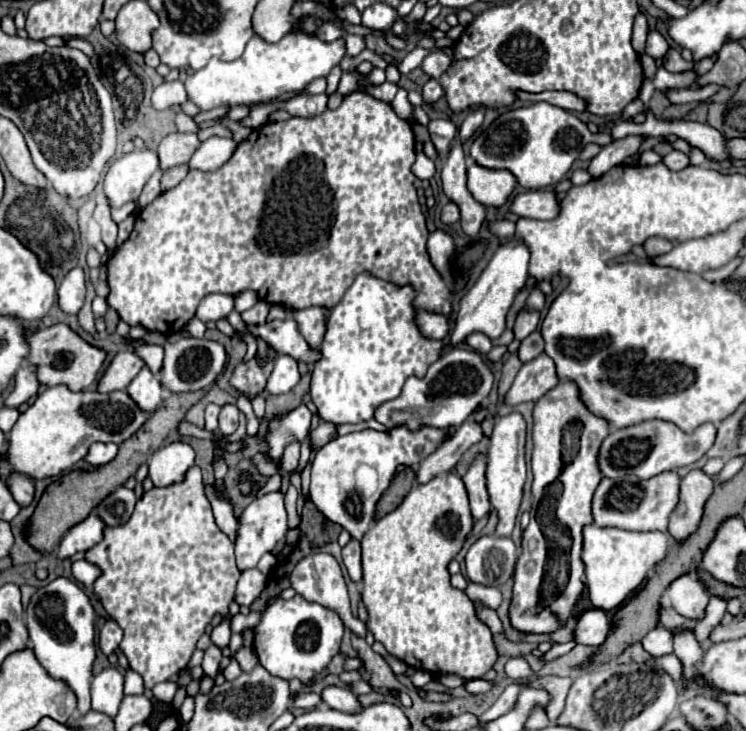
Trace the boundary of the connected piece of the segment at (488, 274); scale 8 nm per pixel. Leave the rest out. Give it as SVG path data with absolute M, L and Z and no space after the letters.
M510 239L510 241L506 241L504 245L498 247L494 257L490 259L488 267L482 271L480 279L460 299L460 307L458 307L458 313L456 313L454 327L452 327L450 335L448 335L448 341L444 343L446 349L456 347L470 333L476 333L476 331L482 331L490 339L496 339L496 337L500 337L504 333L504 329L506 329L506 313L508 313L516 293L524 287L526 277L528 277L528 259L530 259L530 253L528 253L526 245L520 243L520 241Z

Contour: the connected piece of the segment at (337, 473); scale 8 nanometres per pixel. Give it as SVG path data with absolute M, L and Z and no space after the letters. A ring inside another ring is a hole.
M396 427L388 433L384 431L358 431L350 435L342 435L328 445L324 445L312 463L312 479L310 479L310 499L318 507L318 511L346 529L354 539L362 539L368 527L374 523L376 503L382 493L390 487L394 473L403 471L405 466L416 468L434 449L444 441L444 429L424 427L420 431L408 431L406 427ZM360 465L370 465L378 473L378 489L370 495L362 495L356 487L356 469Z

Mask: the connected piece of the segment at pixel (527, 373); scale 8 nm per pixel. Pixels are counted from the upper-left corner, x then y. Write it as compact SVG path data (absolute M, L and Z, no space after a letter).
M542 353L536 359L524 363L524 367L518 371L514 385L506 395L506 403L516 405L522 401L538 401L558 383L560 379L556 375L554 361L546 353Z

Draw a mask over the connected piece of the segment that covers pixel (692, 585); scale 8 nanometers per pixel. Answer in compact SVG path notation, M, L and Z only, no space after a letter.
M694 573L678 577L666 591L666 599L686 619L704 619L706 605L710 601L710 593L704 589L704 585L698 581Z

